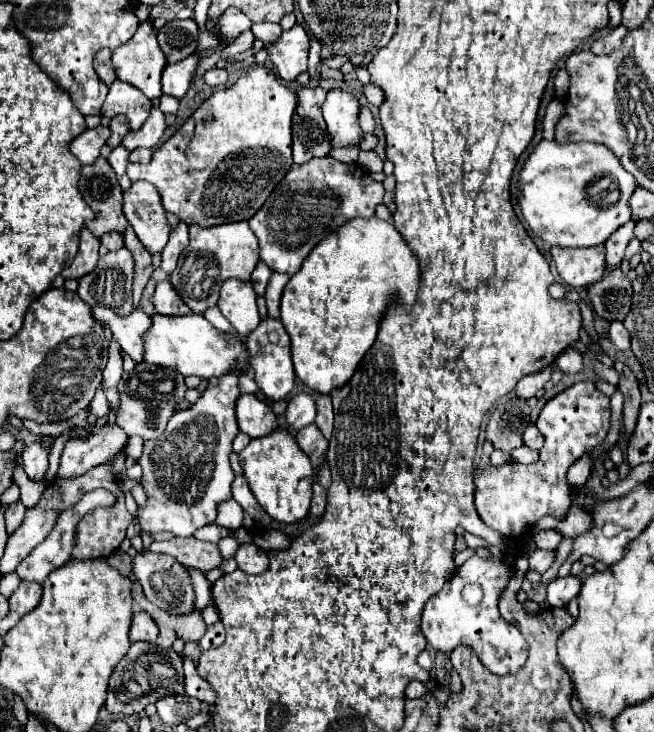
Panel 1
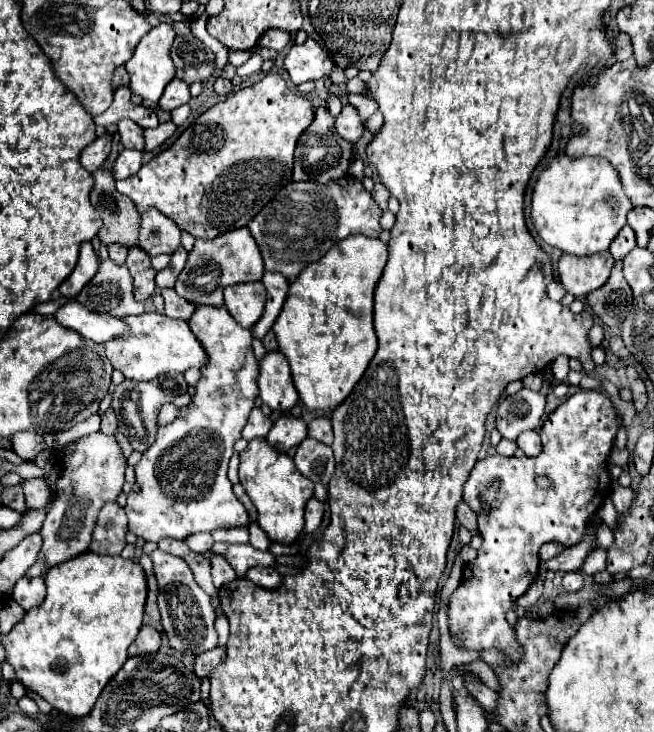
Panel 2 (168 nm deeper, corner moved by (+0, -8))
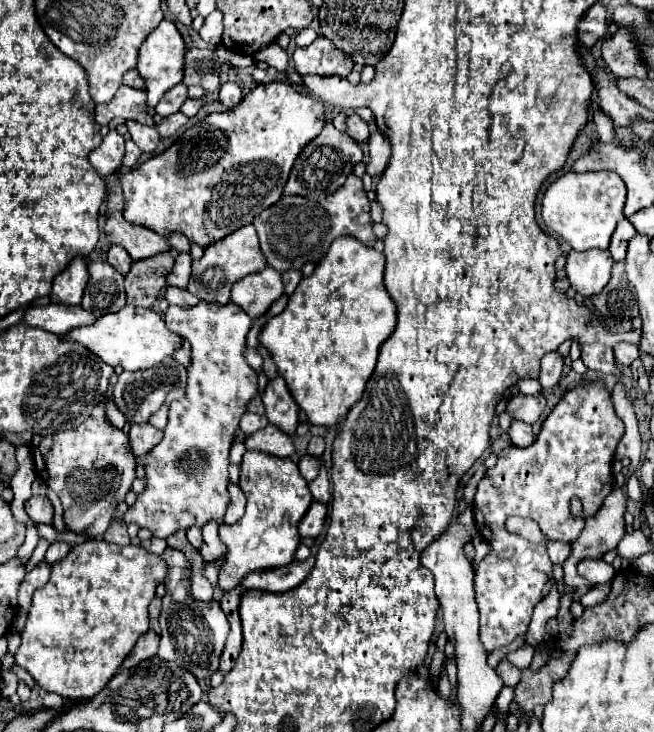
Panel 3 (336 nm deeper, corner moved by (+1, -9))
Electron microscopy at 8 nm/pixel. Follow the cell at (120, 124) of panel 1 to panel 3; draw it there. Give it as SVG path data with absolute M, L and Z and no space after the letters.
M128 120L126 126L128 126L132 140L140 146L142 152L154 152L156 150L156 146L160 142L160 134L156 132L156 126L144 126L144 124L132 122L132 120Z

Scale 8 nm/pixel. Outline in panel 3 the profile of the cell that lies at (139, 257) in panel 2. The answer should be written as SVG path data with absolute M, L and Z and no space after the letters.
M170 252L134 262L126 276L126 302L132 306L152 308L160 290L166 288L166 276L172 266L174 258Z

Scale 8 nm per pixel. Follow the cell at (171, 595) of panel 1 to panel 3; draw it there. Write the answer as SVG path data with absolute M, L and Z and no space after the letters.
M166 548L162 558L168 564L168 576L164 580L166 596L162 598L162 614L160 614L160 646L158 656L164 660L172 660L184 670L190 670L200 682L210 680L212 674L218 672L220 654L228 636L228 620L220 610L218 602L196 602L188 590L190 578L190 562L176 548Z

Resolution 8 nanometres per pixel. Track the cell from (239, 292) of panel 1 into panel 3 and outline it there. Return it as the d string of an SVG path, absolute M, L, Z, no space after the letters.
M266 266L256 274L248 274L232 286L232 302L242 306L250 318L260 318L284 294L282 274Z

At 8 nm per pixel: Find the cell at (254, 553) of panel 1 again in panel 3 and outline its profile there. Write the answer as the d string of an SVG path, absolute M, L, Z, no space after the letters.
M314 556L306 558L304 562L294 560L292 566L282 566L280 570L264 570L264 574L248 574L242 582L244 588L256 588L266 592L288 592L302 584L306 576L314 568Z

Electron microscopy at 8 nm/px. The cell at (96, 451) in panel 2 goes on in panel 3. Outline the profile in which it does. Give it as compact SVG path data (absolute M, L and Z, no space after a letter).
M88 418L80 426L56 434L34 434L30 450L36 474L50 486L64 504L64 520L68 530L82 532L90 538L102 538L110 526L116 506L128 494L136 480L136 456L124 430L112 426L106 418Z

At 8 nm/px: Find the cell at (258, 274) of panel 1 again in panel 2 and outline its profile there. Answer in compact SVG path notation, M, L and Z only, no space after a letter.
M265 271L261 283L265 285L265 291L267 291L267 303L265 303L265 313L263 313L261 321L257 321L257 325L253 327L253 335L259 337L259 339L263 339L263 335L275 323L275 319L277 319L281 307L283 307L283 301L287 297L287 289L289 289L287 279L281 277L281 273Z

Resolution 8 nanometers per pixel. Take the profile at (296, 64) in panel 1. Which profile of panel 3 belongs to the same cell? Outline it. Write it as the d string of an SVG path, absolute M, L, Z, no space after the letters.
M318 36L310 46L296 48L294 64L300 74L318 74L318 76L348 76L354 68L350 54L338 50L332 40Z

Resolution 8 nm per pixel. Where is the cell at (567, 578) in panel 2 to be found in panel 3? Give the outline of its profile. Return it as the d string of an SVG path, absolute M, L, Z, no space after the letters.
M582 558L578 564L578 574L590 580L592 584L610 584L616 576L616 570L602 558Z

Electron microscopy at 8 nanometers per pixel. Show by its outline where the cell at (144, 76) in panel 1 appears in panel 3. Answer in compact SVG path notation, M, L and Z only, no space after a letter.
M162 20L160 26L156 30L152 30L148 34L148 38L144 40L140 54L138 54L138 72L146 80L146 92L148 92L148 106L150 108L154 108L160 102L160 98L172 86L182 82L182 78L184 78L184 54L186 54L184 40L182 40L178 28L174 26L174 22L170 22L170 20Z

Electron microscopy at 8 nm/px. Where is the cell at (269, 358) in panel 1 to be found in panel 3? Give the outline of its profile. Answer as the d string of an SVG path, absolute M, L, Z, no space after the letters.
M276 376L272 382L268 382L268 388L262 394L264 402L264 414L270 424L278 426L286 434L294 434L298 426L298 412L294 398L288 394L288 388L284 386L284 380Z

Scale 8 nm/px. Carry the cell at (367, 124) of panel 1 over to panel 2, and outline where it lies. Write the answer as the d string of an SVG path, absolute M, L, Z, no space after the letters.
M349 93L347 99L359 111L359 117L361 117L363 123L377 111L377 103L371 97L367 97L367 95L353 95L353 93Z

